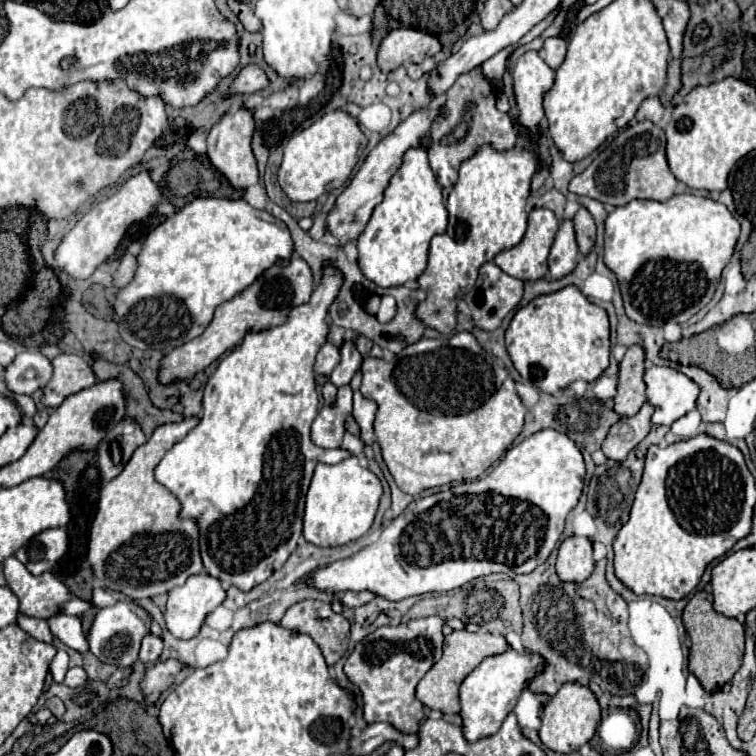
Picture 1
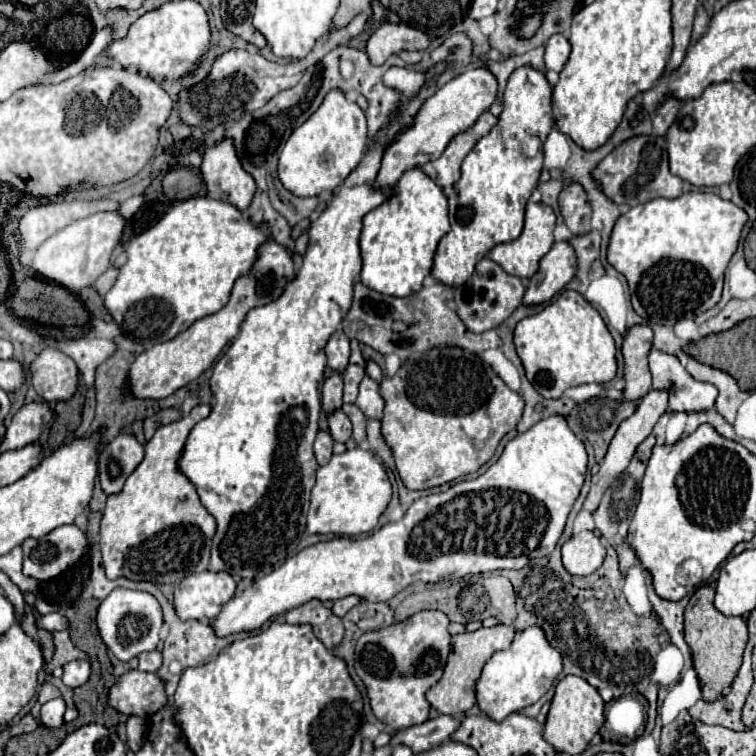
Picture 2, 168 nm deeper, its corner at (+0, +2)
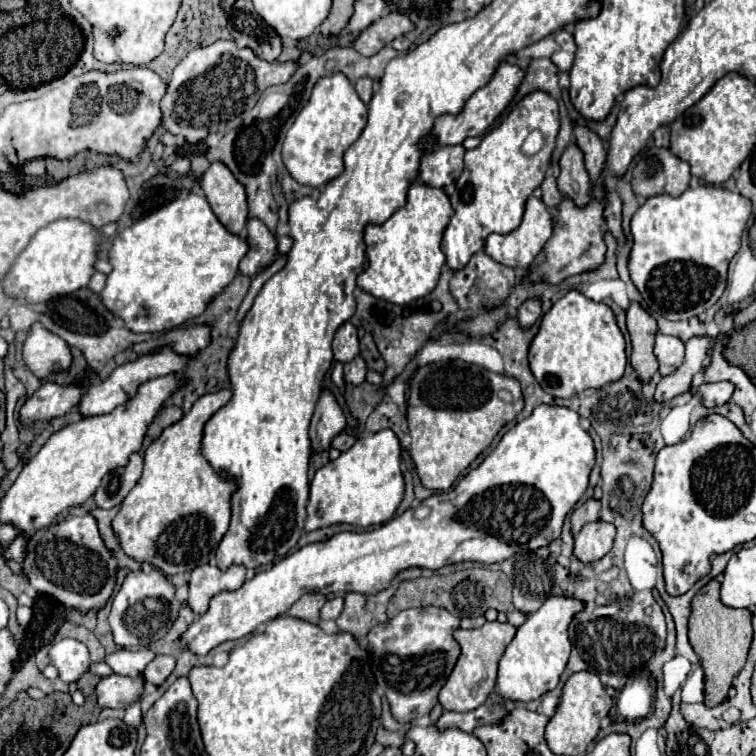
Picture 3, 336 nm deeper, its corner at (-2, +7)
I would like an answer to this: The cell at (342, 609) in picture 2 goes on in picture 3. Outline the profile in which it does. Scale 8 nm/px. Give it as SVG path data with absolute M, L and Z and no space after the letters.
M335 596L331 600L325 602L325 606L321 608L321 620L335 620L343 610L343 598Z

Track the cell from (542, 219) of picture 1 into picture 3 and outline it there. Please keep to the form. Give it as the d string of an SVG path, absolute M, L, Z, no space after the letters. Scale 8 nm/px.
M529 196L521 226L513 232L505 234L505 236L503 234L487 236L485 252L499 264L505 264L505 266L511 266L511 268L527 268L527 266L531 266L535 256L541 252L545 242L551 238L551 234L553 234L553 222L551 222L551 214L549 214L547 206L539 198Z

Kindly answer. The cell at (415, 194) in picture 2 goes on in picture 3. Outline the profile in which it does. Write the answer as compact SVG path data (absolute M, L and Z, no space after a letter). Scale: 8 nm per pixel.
M415 180L411 184L407 204L399 212L395 212L381 226L367 226L365 244L369 266L359 274L357 286L367 294L391 304L409 304L427 296L437 286L441 268L445 264L441 238L451 214L453 208L443 190Z

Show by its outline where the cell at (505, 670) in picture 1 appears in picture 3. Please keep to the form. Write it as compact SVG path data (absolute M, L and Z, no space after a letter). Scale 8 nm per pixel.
M549 596L545 604L527 616L525 624L517 628L513 642L507 646L503 658L499 660L497 688L505 700L529 702L551 692L567 666L571 654L569 624L577 612L583 610L583 602L573 596Z

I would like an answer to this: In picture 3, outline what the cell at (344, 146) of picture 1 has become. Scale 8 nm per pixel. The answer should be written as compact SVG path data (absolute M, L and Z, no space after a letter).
M335 72L331 76L323 76L317 80L309 102L303 106L303 110L299 112L297 120L293 122L293 126L289 128L285 142L283 142L283 164L287 166L289 174L305 186L323 186L325 182L337 178L343 172L343 154L345 150L359 138L359 134L363 132L367 124L367 106L361 102L361 98L357 96L353 84L347 80L347 76L343 76L341 72Z

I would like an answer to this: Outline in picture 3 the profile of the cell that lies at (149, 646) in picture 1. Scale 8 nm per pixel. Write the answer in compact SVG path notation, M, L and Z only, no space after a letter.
M155 656L147 664L147 668L143 672L143 678L145 678L147 684L161 686L169 678L169 674L173 672L173 668L175 668L175 658L173 656Z

